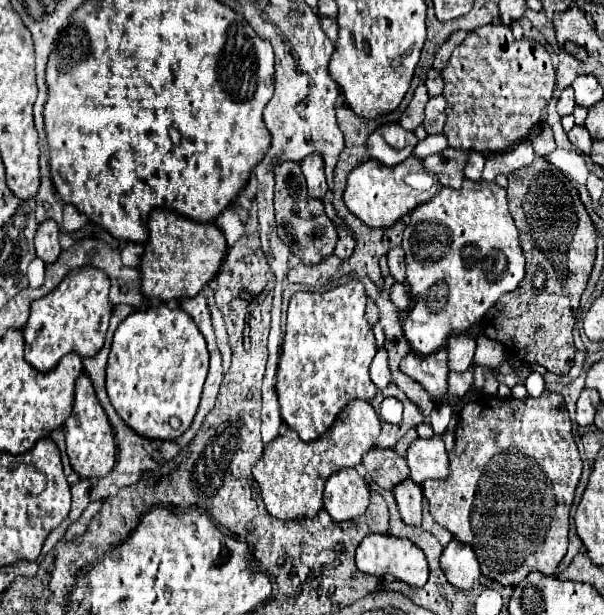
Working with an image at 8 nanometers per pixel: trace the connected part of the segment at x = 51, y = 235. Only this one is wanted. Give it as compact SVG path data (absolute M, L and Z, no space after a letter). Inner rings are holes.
M44 220L36 230L36 242L34 242L36 254L46 264L54 264L62 252L58 236L60 236L60 230L54 220Z

